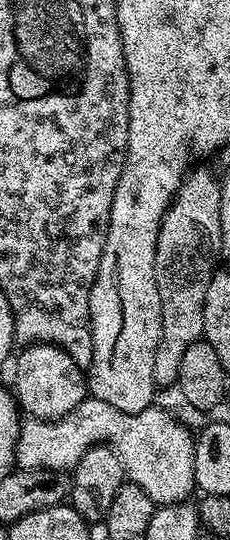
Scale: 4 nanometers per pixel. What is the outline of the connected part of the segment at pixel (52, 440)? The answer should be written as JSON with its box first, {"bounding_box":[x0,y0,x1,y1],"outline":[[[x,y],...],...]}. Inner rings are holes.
{"bounding_box":[16,396,197,506],"outline":[[[91,396],[84,398],[74,412],[53,422],[28,418],[20,423],[16,445],[16,466],[21,470],[71,471],[86,456],[91,446],[108,446],[122,460],[127,481],[138,484],[157,506],[187,502],[197,489],[194,480],[196,443],[191,434],[174,415],[153,404],[137,414],[118,412],[106,400]]]}

